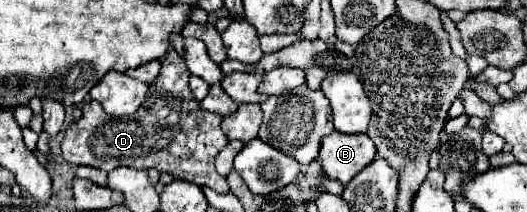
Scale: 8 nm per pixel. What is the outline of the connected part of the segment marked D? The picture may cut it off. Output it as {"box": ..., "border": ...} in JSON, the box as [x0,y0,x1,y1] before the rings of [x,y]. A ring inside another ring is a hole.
{"box":[62,50,228,194],"border":[[[168,50],[162,60],[158,78],[148,86],[148,98],[130,116],[108,116],[102,106],[88,100],[82,106],[80,120],[72,122],[62,140],[62,156],[70,164],[94,166],[104,172],[112,172],[118,166],[132,166],[138,170],[156,168],[168,172],[176,180],[186,180],[198,188],[212,188],[214,192],[228,194],[228,182],[216,174],[214,158],[228,144],[226,134],[220,130],[222,116],[204,112],[194,104],[200,104],[188,88],[190,72],[184,58],[176,50]]]}

